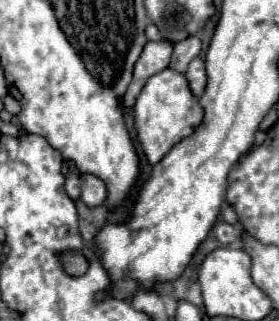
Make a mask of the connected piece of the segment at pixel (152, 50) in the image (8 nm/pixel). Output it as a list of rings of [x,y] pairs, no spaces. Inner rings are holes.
[[[148,41],[146,43],[140,59],[136,61],[132,83],[130,83],[130,87],[128,87],[128,91],[126,91],[124,99],[122,99],[122,109],[124,111],[132,109],[138,93],[144,87],[144,83],[152,75],[156,75],[156,73],[160,73],[160,71],[164,71],[168,67],[170,55],[172,55],[172,43],[168,43],[168,41],[158,41],[158,43],[156,41]]]

